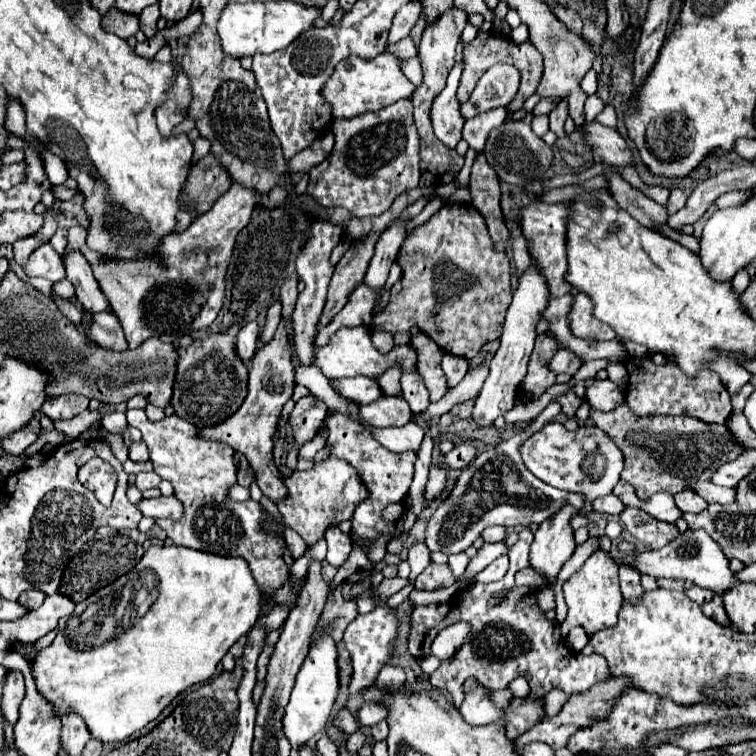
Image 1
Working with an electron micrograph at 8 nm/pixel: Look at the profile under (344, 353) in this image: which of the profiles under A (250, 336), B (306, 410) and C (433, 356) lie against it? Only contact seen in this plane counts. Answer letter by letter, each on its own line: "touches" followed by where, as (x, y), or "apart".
A: apart
B: apart
C: touches (415, 355)

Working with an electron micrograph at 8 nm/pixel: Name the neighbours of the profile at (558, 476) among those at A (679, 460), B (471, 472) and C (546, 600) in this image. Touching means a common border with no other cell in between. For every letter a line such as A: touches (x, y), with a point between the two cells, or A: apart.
A: touches (614, 444)
B: touches (543, 480)
C: apart

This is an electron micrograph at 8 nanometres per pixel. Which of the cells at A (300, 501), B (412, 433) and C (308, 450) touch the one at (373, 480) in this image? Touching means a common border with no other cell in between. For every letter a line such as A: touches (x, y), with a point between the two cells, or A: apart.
A: touches (347, 461)
B: touches (386, 447)
C: touches (326, 438)

